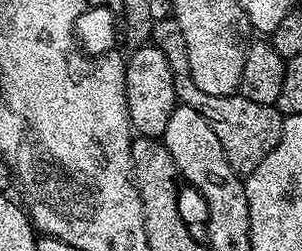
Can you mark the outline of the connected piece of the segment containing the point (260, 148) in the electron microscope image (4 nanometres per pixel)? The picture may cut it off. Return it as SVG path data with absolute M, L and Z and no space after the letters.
M174 17L156 18L151 30L151 43L161 49L161 53L165 53L165 61L169 61L176 100L184 107L197 109L197 113L201 113L201 117L209 121L213 133L217 133L217 141L221 141L221 149L225 149L225 157L233 173L240 177L251 175L253 169L257 169L257 165L261 165L261 161L265 161L265 157L269 157L269 153L273 153L273 149L281 141L284 116L280 115L274 105L257 105L257 101L249 101L238 93L213 97L197 89L189 69L185 37L181 33L181 25L177 25Z

